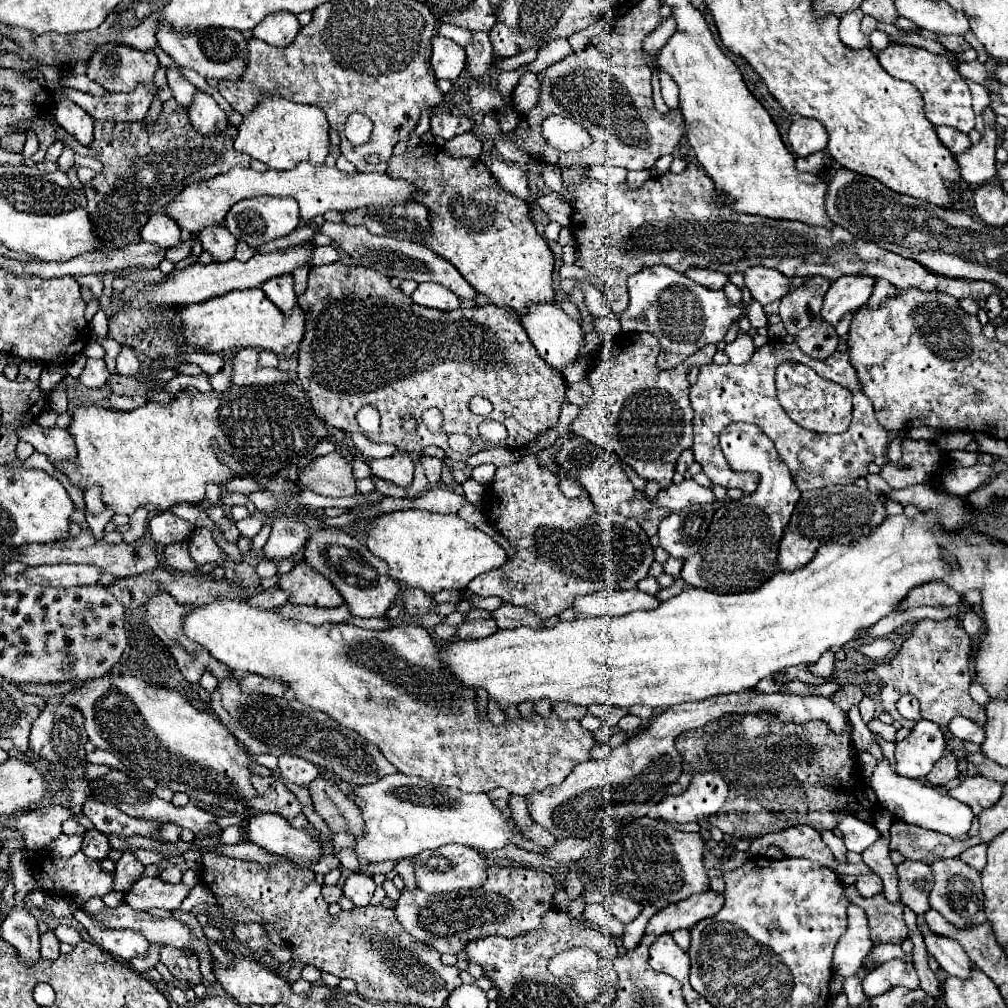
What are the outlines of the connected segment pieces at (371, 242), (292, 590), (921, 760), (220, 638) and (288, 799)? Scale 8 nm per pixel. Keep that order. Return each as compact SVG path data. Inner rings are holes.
M325 222L321 226L321 232L331 236L343 254L359 260L363 266L371 266L373 270L387 274L389 278L399 278L399 280L411 278L415 282L439 282L439 284L447 286L451 292L455 292L459 298L467 298L467 300L471 300L477 294L475 288L459 274L459 270L451 262L433 254L423 244L409 242L409 240L397 240L397 238L389 238L389 236L375 236L375 234L369 234L367 228L363 228L363 226L347 226L345 222L341 222L341 224Z
M305 562L295 564L295 568L279 576L279 586L289 592L289 602L293 604L307 604L307 606L325 606L335 608L343 606L343 596L323 578L323 574L311 570Z
M917 720L911 734L895 744L897 774L907 778L925 778L935 762L947 752L947 742L935 722Z
M217 598L209 604L203 604L203 606L193 606L193 612L185 616L183 620L183 632L187 638L191 638L193 642L197 642L199 646L203 646L215 660L219 660L221 664L227 666L229 672L233 674L261 674L261 676L267 676L267 678L277 678L281 682L285 682L295 694L297 694L297 700L315 708L315 710L321 710L325 714L329 714L333 720L337 720L341 726L347 726L351 730L357 730L363 738L367 738L369 742L373 742L381 752L383 756L397 766L399 772L407 774L407 776L419 776L419 778L425 778L427 782L431 782L433 786L451 786L451 788L459 788L463 792L489 792L489 790L495 790L499 786L507 788L511 794L519 794L519 796L529 796L533 792L541 792L545 790L547 786L555 786L559 784L561 780L565 780L565 776L575 768L575 764L579 762L585 762L589 760L589 750L593 748L595 740L593 740L593 734L589 730L585 730L577 720L575 722L561 722L555 714L551 714L549 718L543 718L539 714L535 714L531 720L527 718L521 718L521 720L515 720L515 722L505 722L501 726L493 726L489 722L489 718L485 716L481 722L479 722L479 716L477 716L477 698L475 698L475 692L463 684L459 684L445 668L443 664L439 662L437 658L437 644L435 640L429 636L429 632L423 628L423 626L417 626L417 624L409 624L409 626L397 626L397 628L389 628L389 630L365 630L365 628L359 628L359 626L351 626L351 624L323 624L323 626L313 626L313 624L307 624L307 622L299 622L299 620L291 620L291 618L283 618L279 612L275 610L259 610L259 608L253 608L249 606L247 602L241 602L241 600L229 600L229 598Z
M251 776L251 782L257 790L257 798L249 800L247 806L259 810L259 812L273 812L287 820L293 820L295 816L303 814L303 804L297 800L297 796L275 776Z

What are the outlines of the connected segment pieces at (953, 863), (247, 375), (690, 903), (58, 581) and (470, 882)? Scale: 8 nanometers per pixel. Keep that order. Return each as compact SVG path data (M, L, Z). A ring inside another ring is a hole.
M945 858L931 862L931 872L935 874L935 886L931 888L929 902L931 908L941 912L951 924L957 928L973 926L985 922L985 910L983 910L983 892L981 892L981 876L977 870L971 870L965 862L959 858Z
M241 348L233 354L233 372L231 382L237 386L267 386L277 382L287 382L289 376L285 372L279 372L277 368L261 368L259 366L257 350L253 348Z
M705 890L703 894L693 894L691 898L685 898L683 902L671 904L663 910L659 910L647 924L645 936L661 936L665 932L673 932L677 928L689 930L695 922L703 918L711 918L717 914L719 908L723 908L725 896L715 890Z
M53 564L53 566L35 566L27 568L25 576L43 586L81 586L81 584L97 584L101 578L101 570L91 564Z
M447 844L437 850L425 850L423 854L413 858L413 864L415 864L417 886L427 894L451 892L459 888L479 888L487 880L485 858L477 850L467 848L463 844Z

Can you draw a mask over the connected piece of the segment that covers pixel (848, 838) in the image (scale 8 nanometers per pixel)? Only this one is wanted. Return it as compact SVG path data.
M837 814L837 816L839 816L837 830L841 830L847 850L863 852L879 838L879 830L875 826L867 822L859 822L853 814Z

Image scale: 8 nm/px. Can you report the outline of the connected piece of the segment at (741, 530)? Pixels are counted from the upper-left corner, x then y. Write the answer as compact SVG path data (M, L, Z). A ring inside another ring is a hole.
M729 424L721 432L721 450L727 460L735 460L733 468L757 472L761 476L753 494L733 502L725 502L715 510L709 532L701 544L699 554L685 560L681 578L695 588L715 594L749 592L761 586L777 572L779 542L783 530L801 496L789 468L779 460L773 442L755 424Z

